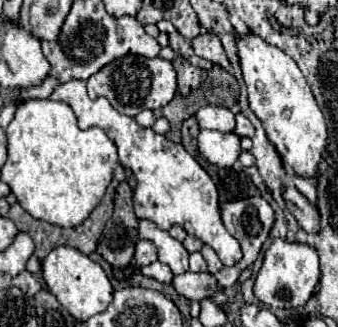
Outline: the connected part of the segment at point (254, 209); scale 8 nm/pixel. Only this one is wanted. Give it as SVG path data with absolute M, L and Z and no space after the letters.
M257 194L257 196L251 196L251 198L237 200L237 202L227 202L225 206L221 206L221 218L223 218L225 228L241 242L241 248L243 248L243 258L241 258L235 266L225 266L223 270L219 270L219 272L215 274L215 278L219 280L219 284L221 284L223 288L229 288L229 286L233 286L233 284L237 282L239 274L241 274L245 268L249 268L249 266L255 262L255 258L259 256L261 246L265 244L265 240L269 238L269 232L271 232L271 228L273 228L275 212L273 212L273 208L269 206L269 202L267 202L263 196Z

